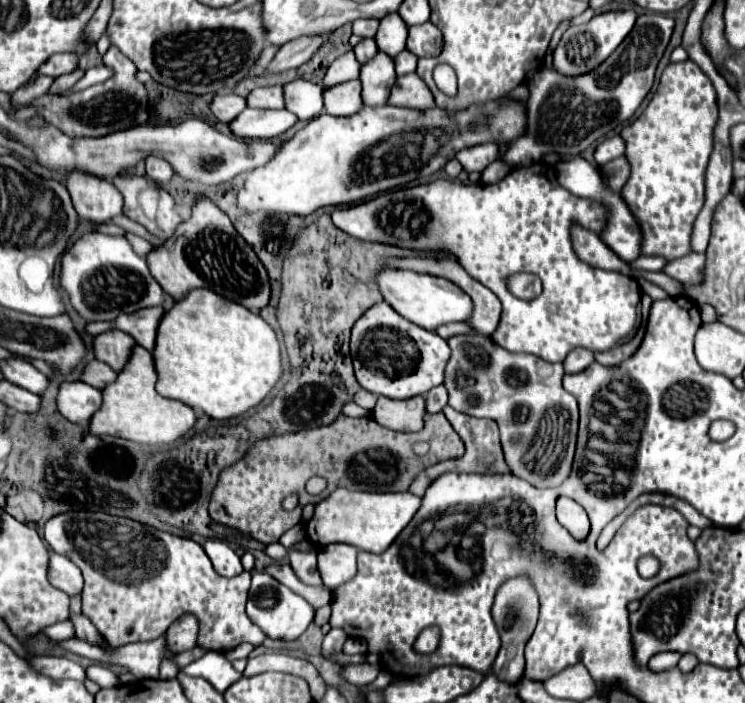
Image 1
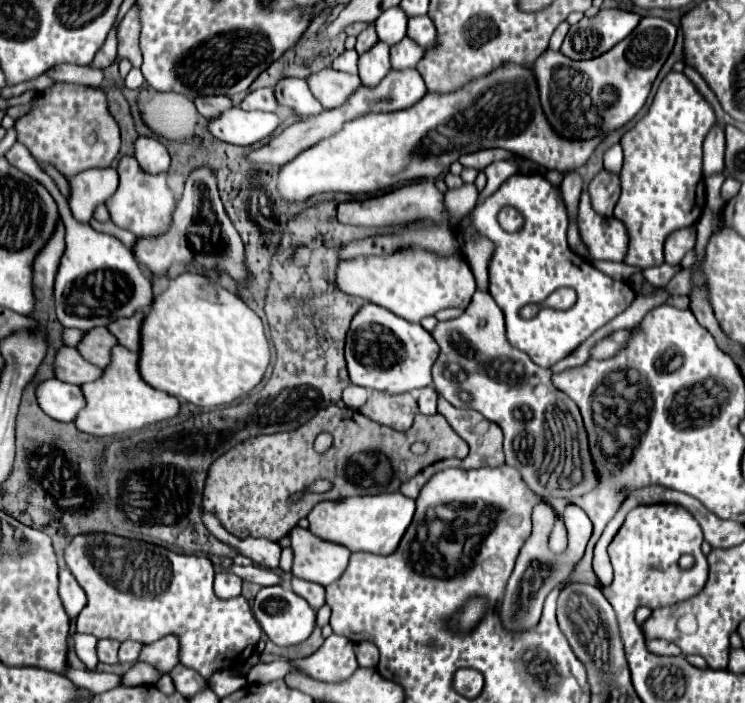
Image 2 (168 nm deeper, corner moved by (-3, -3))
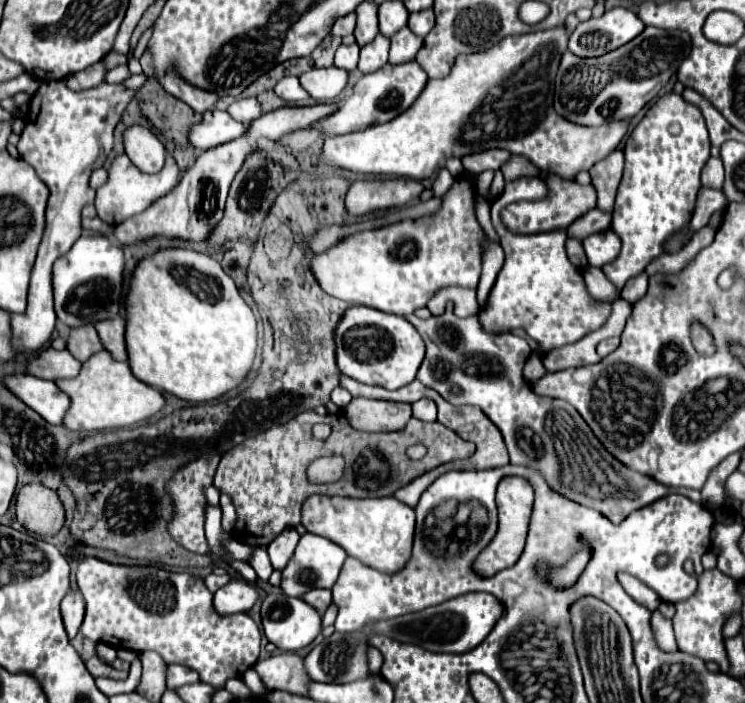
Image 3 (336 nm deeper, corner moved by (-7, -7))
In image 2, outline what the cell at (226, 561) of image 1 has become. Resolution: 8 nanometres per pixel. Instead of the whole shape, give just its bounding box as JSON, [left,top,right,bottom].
[214,573,242,599]

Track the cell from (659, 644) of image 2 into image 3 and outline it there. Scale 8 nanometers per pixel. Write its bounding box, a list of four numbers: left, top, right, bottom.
[652,611,678,653]

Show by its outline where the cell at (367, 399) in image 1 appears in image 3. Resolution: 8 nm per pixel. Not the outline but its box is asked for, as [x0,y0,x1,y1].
[332,387,352,409]

